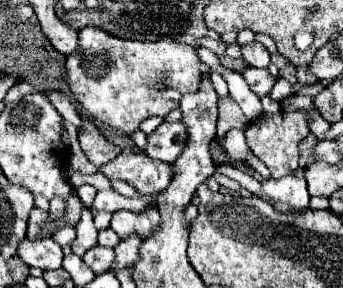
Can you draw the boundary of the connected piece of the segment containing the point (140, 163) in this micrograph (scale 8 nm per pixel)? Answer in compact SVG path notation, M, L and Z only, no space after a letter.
M127 150L121 152L119 158L115 158L113 162L101 166L101 172L107 178L125 180L139 194L159 196L159 192L163 192L175 176L175 166L151 160L145 152Z

